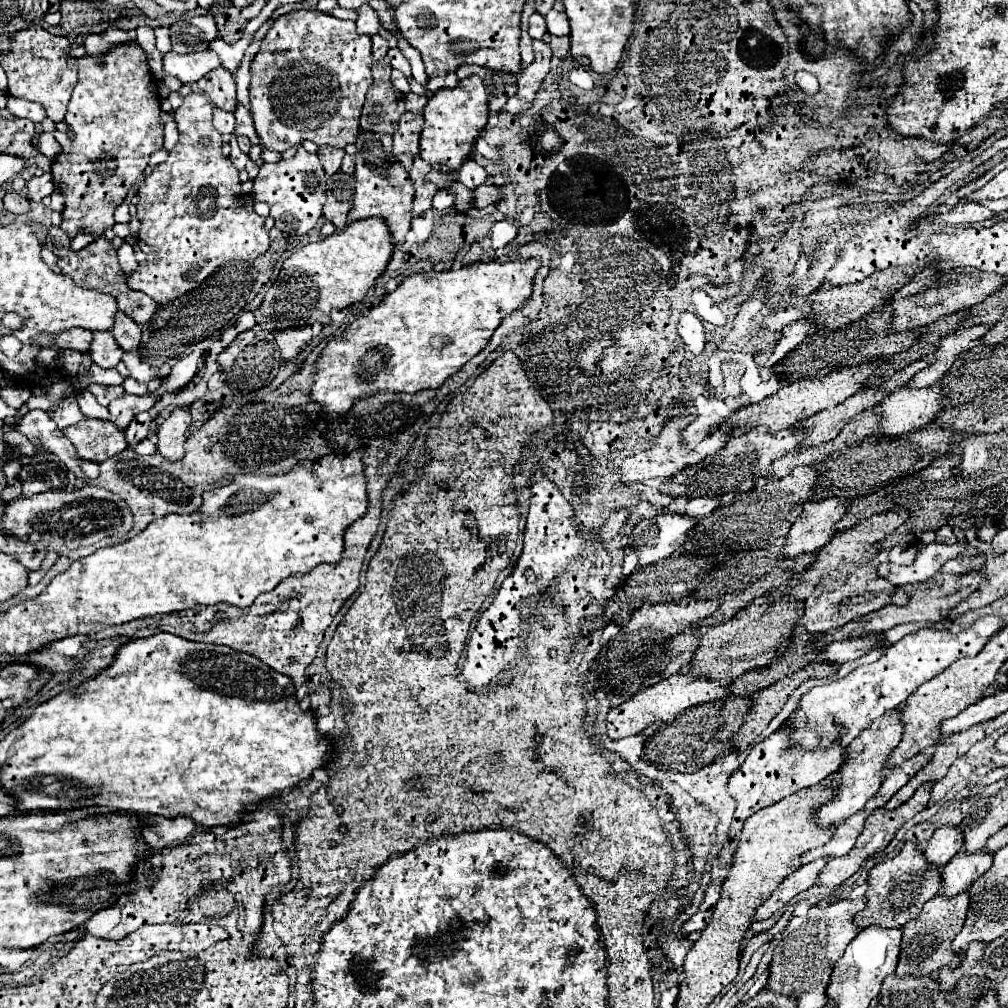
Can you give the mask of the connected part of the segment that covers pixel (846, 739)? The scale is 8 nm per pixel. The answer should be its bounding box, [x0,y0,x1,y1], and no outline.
[786,614,1004,748]

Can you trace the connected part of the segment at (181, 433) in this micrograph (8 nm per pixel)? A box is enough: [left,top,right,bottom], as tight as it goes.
[158,408,192,460]

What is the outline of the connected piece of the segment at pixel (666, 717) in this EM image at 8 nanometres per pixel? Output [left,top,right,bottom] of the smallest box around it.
[608,674,730,740]

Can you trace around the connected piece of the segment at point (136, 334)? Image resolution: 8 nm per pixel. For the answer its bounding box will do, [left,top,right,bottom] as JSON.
[110,312,142,350]

